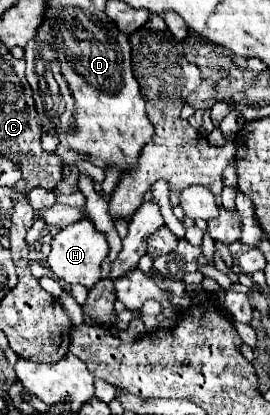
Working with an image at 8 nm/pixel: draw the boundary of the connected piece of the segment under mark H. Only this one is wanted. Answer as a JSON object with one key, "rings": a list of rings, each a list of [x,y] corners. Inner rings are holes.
{"rings":[[[86,214],[82,222],[74,222],[74,226],[64,226],[54,238],[52,238],[52,250],[48,254],[48,266],[52,272],[60,278],[64,278],[68,284],[82,284],[86,288],[92,288],[100,280],[100,264],[108,256],[108,242],[104,232],[96,230],[94,222]]]}

